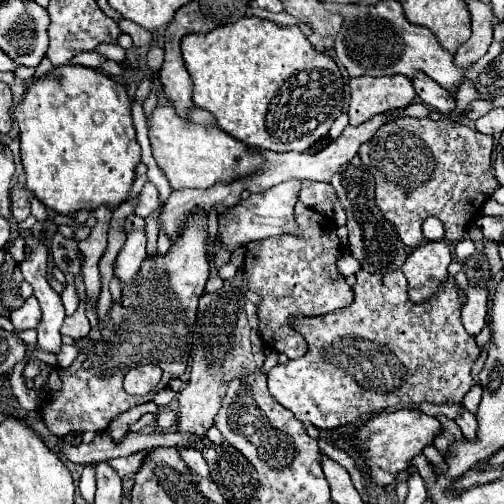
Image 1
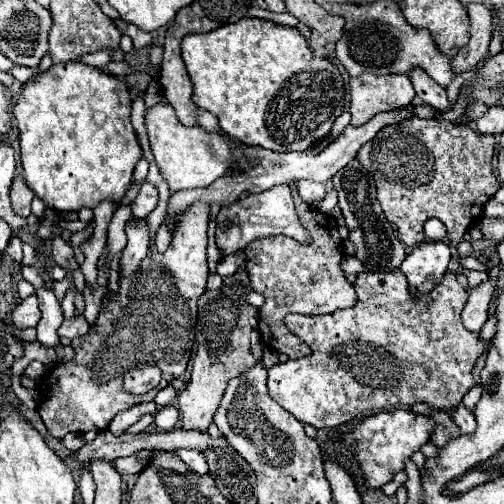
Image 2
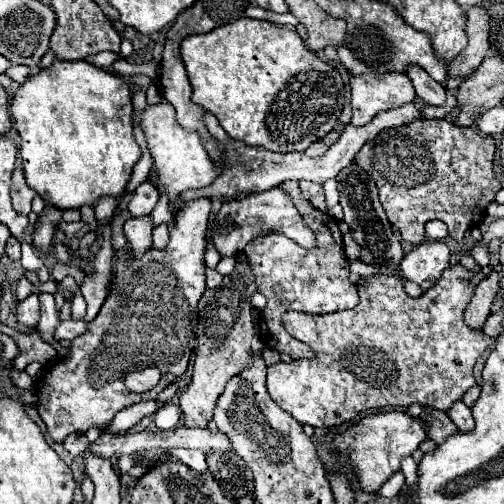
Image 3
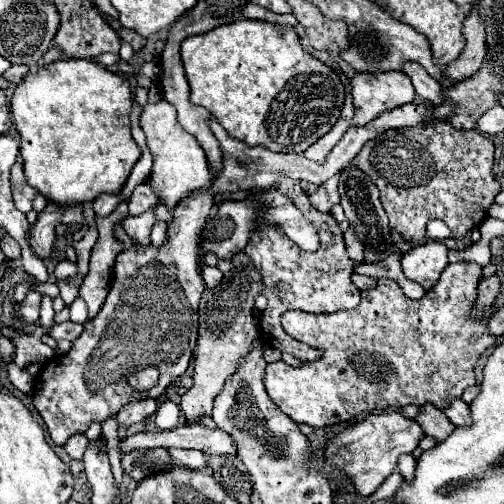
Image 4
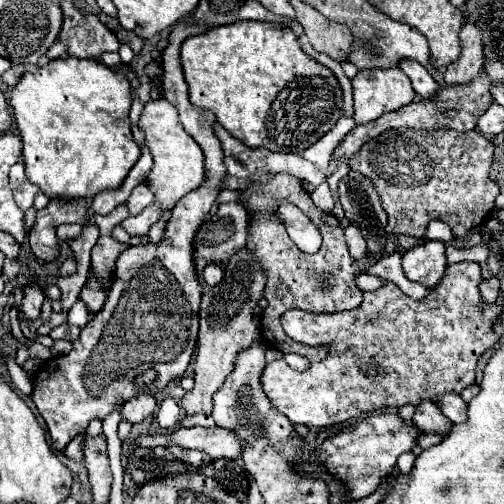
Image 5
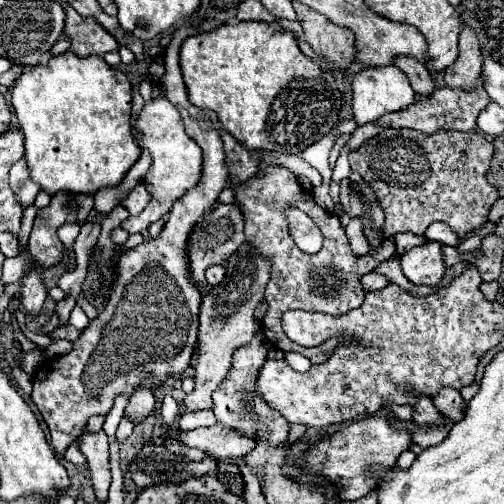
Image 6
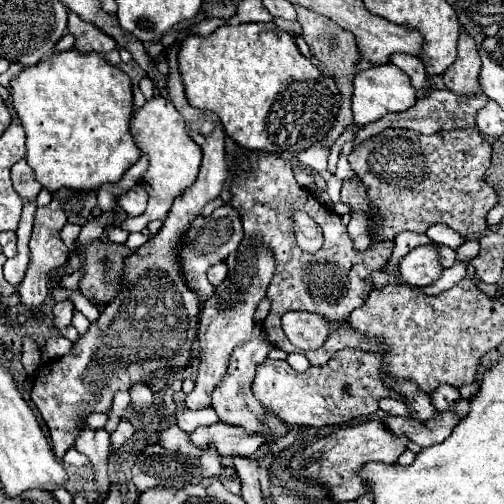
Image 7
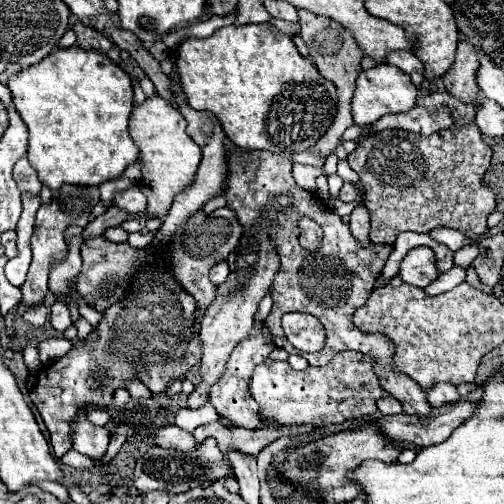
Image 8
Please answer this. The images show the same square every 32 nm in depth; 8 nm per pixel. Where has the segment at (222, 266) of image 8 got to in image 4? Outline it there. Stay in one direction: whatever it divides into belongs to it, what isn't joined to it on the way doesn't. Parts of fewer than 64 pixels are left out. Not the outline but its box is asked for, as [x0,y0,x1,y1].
[202,266,222,288]

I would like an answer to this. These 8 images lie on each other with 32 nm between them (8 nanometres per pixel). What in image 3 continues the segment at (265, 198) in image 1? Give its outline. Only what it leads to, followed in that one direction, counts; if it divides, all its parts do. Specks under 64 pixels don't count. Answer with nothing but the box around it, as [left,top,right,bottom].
[206,186,316,256]

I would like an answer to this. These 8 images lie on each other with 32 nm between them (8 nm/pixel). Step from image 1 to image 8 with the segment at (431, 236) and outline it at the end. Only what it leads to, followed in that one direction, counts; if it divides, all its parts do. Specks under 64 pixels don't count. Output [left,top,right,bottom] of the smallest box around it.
[430,228,478,250]

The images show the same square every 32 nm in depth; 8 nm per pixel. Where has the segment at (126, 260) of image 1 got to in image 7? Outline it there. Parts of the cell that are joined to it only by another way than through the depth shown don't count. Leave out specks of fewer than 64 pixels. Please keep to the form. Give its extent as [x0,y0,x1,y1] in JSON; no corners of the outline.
[120,96,202,232]

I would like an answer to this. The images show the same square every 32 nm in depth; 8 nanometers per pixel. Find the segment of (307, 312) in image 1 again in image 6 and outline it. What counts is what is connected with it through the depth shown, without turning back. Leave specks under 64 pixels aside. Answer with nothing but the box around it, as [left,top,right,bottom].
[234,166,396,364]

